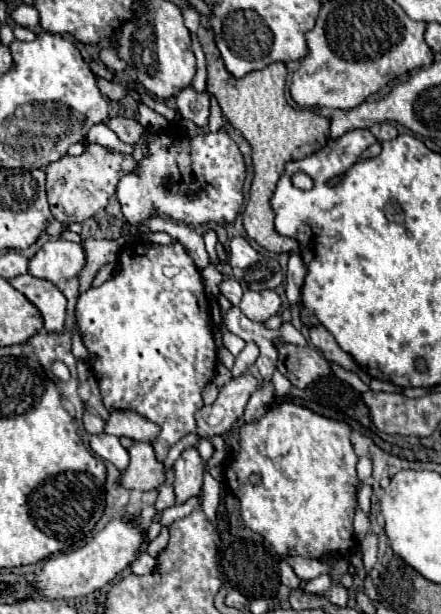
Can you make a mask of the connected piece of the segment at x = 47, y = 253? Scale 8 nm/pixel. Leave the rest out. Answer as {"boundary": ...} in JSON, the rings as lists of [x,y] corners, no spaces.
{"boundary":[[[63,239],[49,241],[41,247],[29,261],[29,275],[37,279],[49,279],[59,283],[61,279],[73,279],[85,267],[85,253],[79,243],[69,243]]]}

